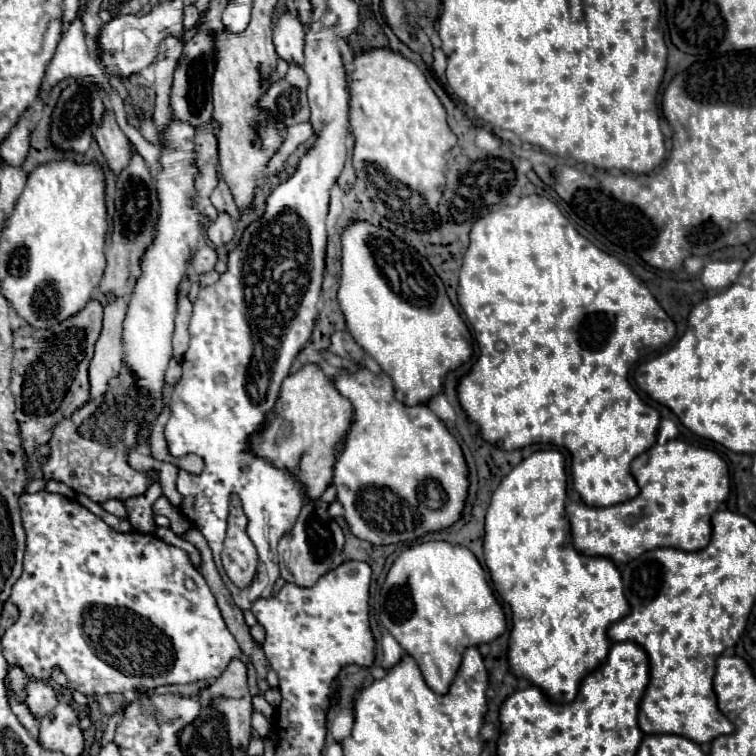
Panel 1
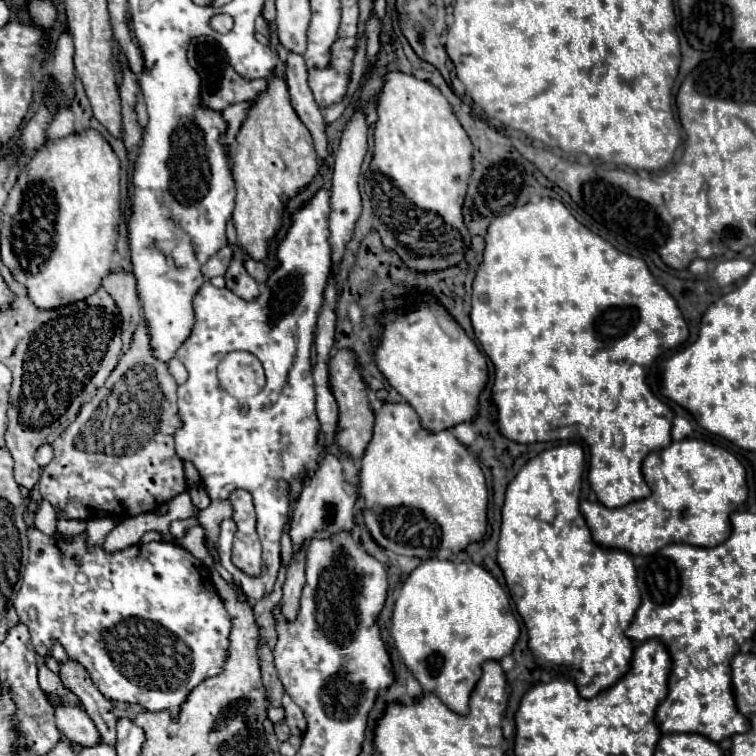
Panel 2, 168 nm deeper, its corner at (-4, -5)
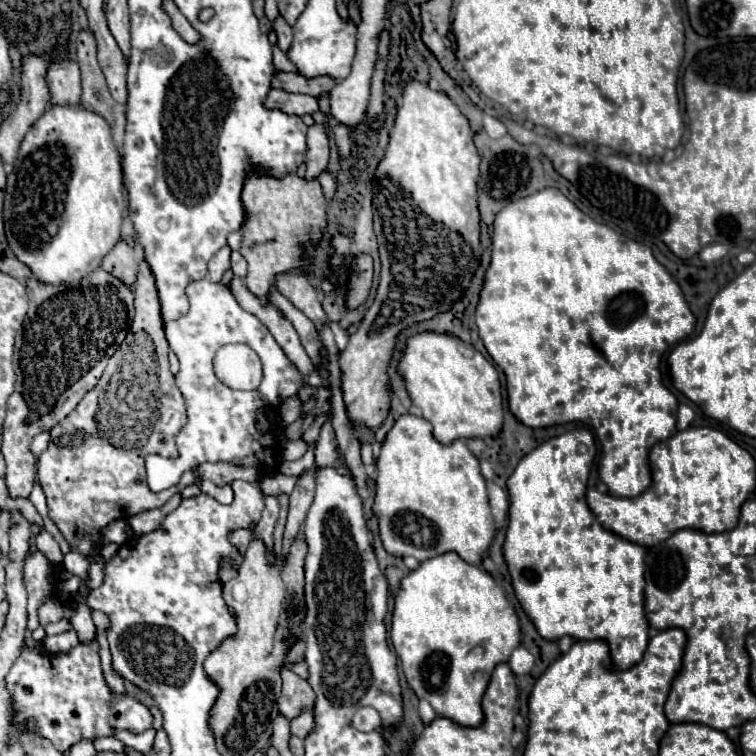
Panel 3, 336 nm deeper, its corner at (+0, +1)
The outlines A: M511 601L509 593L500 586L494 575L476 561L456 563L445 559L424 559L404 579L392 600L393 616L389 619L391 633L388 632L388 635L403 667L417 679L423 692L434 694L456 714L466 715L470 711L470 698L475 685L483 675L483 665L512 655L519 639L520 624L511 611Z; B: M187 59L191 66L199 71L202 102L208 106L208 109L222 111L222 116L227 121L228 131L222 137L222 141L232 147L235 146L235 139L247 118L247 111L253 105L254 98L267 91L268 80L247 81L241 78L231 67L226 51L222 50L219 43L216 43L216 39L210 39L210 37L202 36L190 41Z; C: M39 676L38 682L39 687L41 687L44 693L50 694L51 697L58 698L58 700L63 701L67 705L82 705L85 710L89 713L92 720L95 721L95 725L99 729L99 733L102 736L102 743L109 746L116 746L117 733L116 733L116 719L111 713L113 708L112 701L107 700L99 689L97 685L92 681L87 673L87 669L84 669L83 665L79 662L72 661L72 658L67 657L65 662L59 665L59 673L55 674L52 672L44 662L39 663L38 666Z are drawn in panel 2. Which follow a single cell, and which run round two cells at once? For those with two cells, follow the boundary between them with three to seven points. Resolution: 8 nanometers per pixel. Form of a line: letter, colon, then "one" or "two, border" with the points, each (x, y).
A: one
B: two, border (252, 100), (246, 99), (235, 102), (221, 110)
C: two, border (58, 674), (62, 684), (81, 703)

